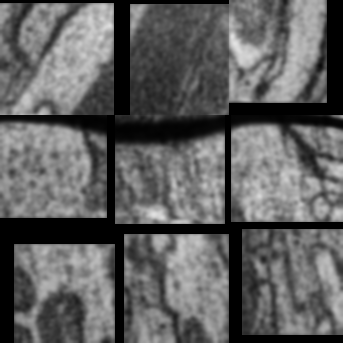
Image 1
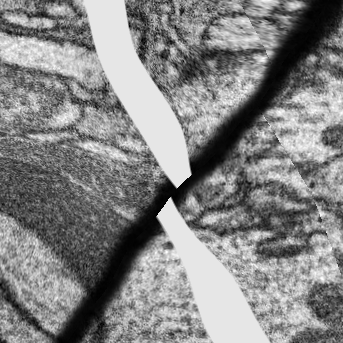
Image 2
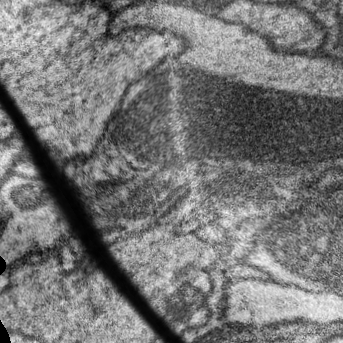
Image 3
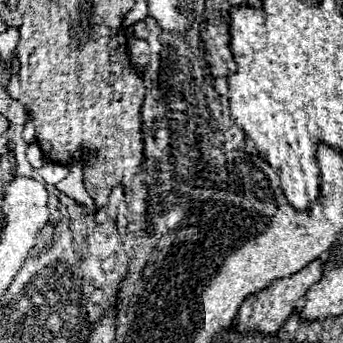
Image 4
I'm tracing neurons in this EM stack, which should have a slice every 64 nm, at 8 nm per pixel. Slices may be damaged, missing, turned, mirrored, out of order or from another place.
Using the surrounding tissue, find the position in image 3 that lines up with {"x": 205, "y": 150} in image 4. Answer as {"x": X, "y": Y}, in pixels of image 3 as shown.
{"x": 131, "y": 178}

